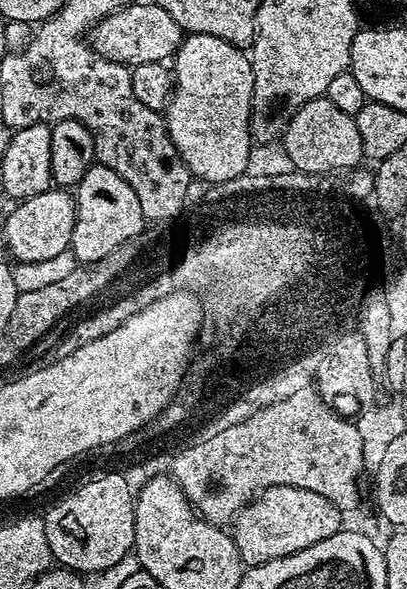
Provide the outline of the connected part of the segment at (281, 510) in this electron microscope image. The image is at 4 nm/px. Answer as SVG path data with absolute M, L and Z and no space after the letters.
M276 485L258 492L234 516L232 534L243 564L267 563L300 553L300 549L308 549L316 541L324 541L343 530L342 515L335 503L328 501L328 497L320 497L320 493L312 493L312 489Z

